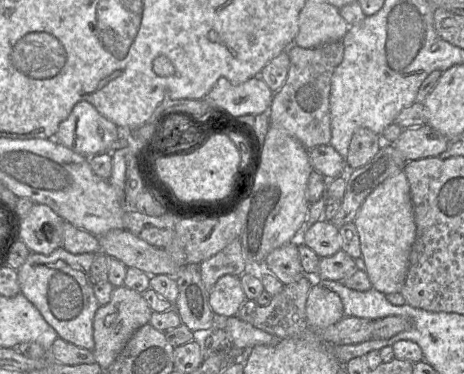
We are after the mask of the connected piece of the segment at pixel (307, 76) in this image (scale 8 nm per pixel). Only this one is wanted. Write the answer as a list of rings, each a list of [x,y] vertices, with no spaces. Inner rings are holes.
[[[341,41],[317,48],[302,48],[292,44],[288,49],[290,66],[283,86],[274,92],[268,110],[270,125],[282,128],[296,138],[307,150],[328,145],[331,140],[330,91],[331,78],[342,62],[344,44]]]

